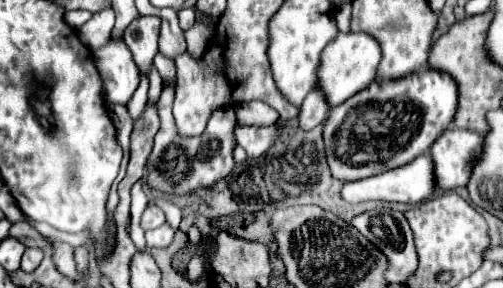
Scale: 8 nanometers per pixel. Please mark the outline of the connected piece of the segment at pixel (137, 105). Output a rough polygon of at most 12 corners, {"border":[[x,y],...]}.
{"border":[[140,77],[140,89],[130,99],[132,121],[142,119],[146,109],[148,81]]}

